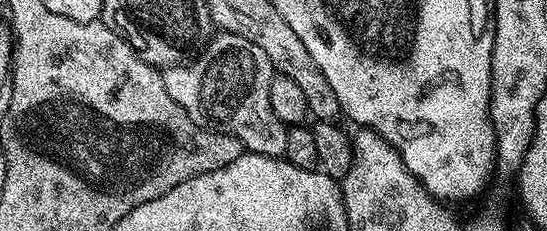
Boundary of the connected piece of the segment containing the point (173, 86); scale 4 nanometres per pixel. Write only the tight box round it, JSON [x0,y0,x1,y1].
[162,31,288,157]

